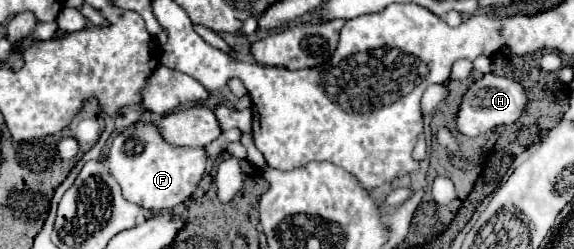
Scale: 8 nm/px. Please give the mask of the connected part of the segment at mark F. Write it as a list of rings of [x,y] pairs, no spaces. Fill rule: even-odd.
[[[153,124],[129,128],[121,134],[109,148],[107,164],[127,202],[147,210],[171,210],[191,198],[205,172],[207,156],[203,148],[173,148],[161,138]],[[121,134],[125,134],[125,138],[121,138]]]

